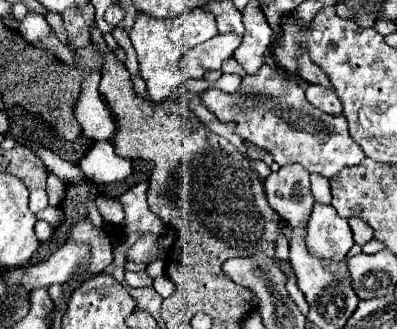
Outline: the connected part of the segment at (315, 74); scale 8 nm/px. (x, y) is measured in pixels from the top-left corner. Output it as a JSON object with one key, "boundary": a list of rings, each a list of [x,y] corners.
{"boundary":[[[305,51],[301,53],[299,65],[301,65],[301,77],[303,77],[305,81],[309,81],[309,83],[317,83],[317,85],[323,85],[323,87],[331,87],[329,77],[327,77],[317,65],[311,63],[311,59],[309,59],[309,55],[307,55]]]}

